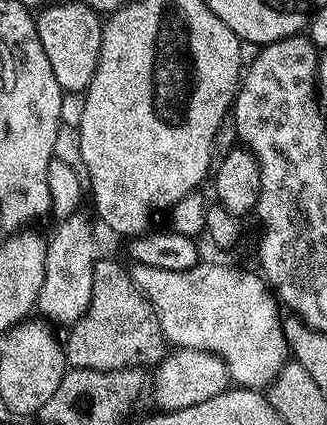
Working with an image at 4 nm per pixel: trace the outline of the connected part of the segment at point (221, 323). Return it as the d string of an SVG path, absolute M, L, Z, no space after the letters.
M200 263L188 271L164 271L160 267L131 264L129 266L129 271L132 283L136 283L138 290L154 304L154 310L160 319L160 327L162 328L162 333L165 335L167 342L169 342L171 346L180 349L195 349L196 351L215 353L228 367L230 380L235 386L244 389L265 390L276 379L276 375L279 371L286 365L287 360L290 357L290 349L286 345L284 331L282 330L283 314L281 312L278 313L278 309L280 310L279 302L276 300L273 292L268 288L265 280L263 280L257 272L254 272L255 274L245 273L244 270L233 269L230 265L206 265L206 263Z

